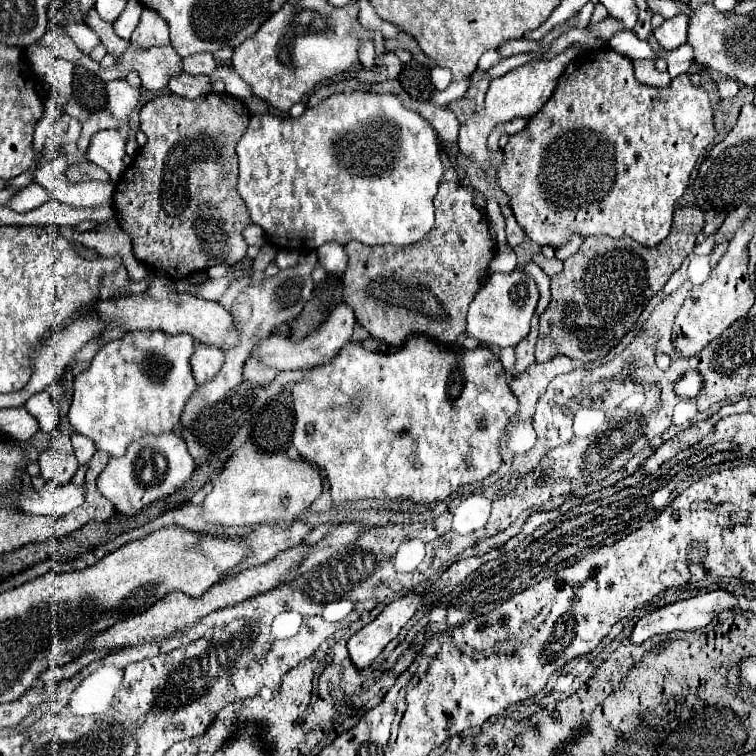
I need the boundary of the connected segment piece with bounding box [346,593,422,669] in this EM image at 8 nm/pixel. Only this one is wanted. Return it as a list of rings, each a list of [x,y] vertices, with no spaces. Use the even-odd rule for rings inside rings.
[[[408,593],[384,607],[384,611],[364,625],[356,635],[352,635],[346,643],[348,655],[358,669],[368,667],[380,651],[398,635],[398,631],[406,625],[406,621],[418,611],[422,605],[422,597]]]

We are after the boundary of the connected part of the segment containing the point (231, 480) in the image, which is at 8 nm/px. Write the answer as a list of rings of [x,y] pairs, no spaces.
[[[260,449],[234,451],[222,471],[212,475],[212,491],[204,499],[204,519],[214,525],[290,525],[322,493],[322,479],[316,467],[300,459],[288,459],[284,453],[266,453]]]

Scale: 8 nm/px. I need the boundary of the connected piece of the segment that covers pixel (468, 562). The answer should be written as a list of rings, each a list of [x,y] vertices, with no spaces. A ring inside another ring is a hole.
[[[496,547],[492,551],[488,551],[486,555],[482,557],[468,557],[468,559],[460,559],[456,563],[452,563],[448,569],[446,569],[446,579],[450,579],[450,585],[456,587],[458,583],[462,583],[462,579],[466,579],[472,571],[476,571],[482,563],[490,561],[490,559],[496,559],[502,555],[502,547]]]

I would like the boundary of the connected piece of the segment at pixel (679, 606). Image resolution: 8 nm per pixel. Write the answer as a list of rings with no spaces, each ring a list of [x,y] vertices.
[[[710,591],[704,595],[696,595],[690,599],[682,599],[682,601],[674,601],[670,605],[664,605],[652,613],[648,613],[644,619],[640,619],[630,635],[632,643],[644,643],[646,639],[650,639],[652,635],[662,635],[662,633],[672,633],[672,631],[694,631],[694,629],[702,629],[706,627],[720,611],[724,609],[732,609],[734,603],[738,603],[738,599],[728,593],[728,591]]]

